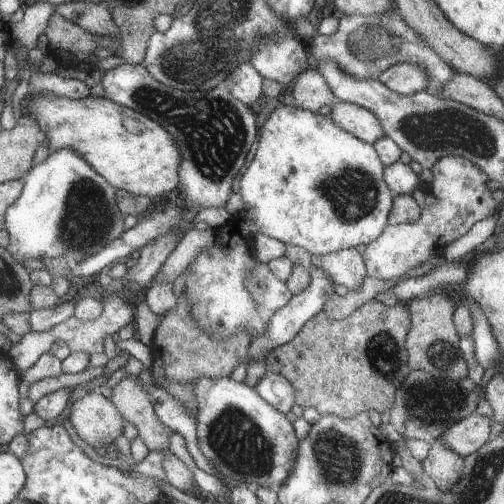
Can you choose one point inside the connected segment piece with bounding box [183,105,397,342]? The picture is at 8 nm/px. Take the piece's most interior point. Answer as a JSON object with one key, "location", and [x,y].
{"location":[312,184]}

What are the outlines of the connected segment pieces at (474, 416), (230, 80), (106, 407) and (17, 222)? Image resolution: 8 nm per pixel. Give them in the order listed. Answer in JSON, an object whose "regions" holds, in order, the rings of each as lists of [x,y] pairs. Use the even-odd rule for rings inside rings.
{"regions":[[[[474,411],[469,414],[465,419],[460,420],[455,425],[452,425],[446,432],[444,432],[441,441],[450,447],[456,454],[461,457],[467,458],[472,453],[475,453],[482,445],[486,445],[492,439],[490,428],[493,420],[486,418],[481,414]]],[[[251,63],[237,66],[224,81],[232,94],[249,107],[252,107],[256,100],[262,96],[264,78]]],[[[95,390],[74,401],[69,417],[76,434],[90,446],[109,445],[122,434],[124,420],[116,405]]],[[[68,148],[50,153],[44,162],[32,166],[23,180],[23,192],[8,209],[5,226],[10,236],[10,251],[21,265],[28,258],[42,260],[60,256],[73,268],[124,234],[125,216],[117,202],[117,190],[76,151]]]]}

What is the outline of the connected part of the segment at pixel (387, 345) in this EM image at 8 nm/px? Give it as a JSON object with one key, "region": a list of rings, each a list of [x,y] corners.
{"region":[[[371,299],[353,314],[342,320],[333,320],[324,311],[311,318],[300,332],[286,344],[268,353],[265,367],[268,373],[284,375],[294,387],[296,402],[301,407],[312,407],[321,415],[332,415],[343,419],[354,418],[357,414],[377,410],[380,414],[390,412],[396,388],[410,374],[407,334],[411,332],[411,315],[402,302],[395,306]]]}

